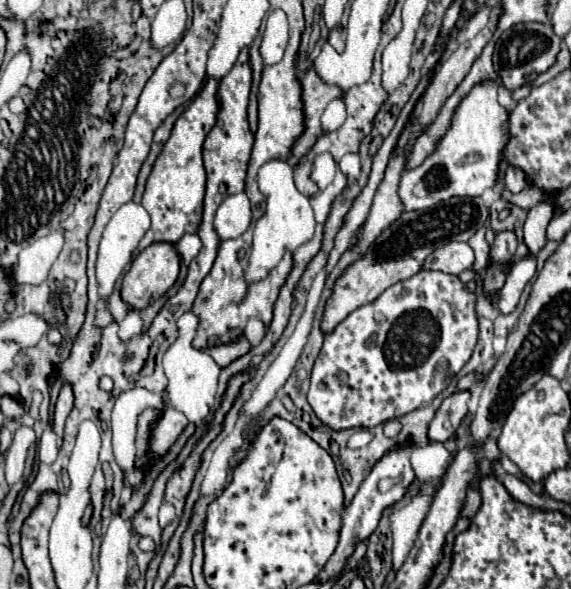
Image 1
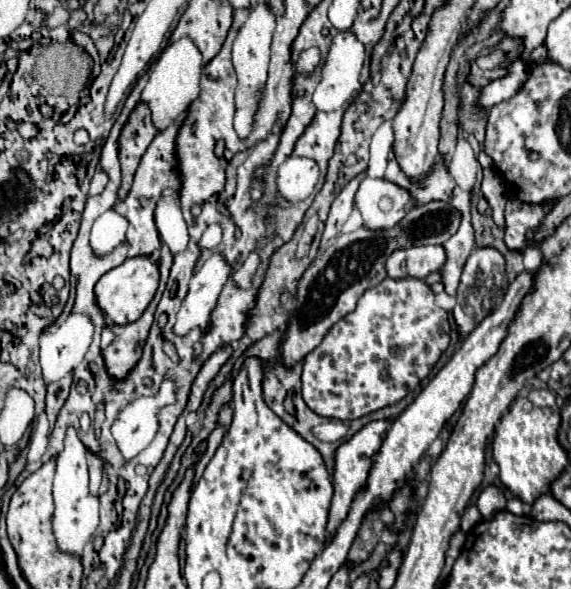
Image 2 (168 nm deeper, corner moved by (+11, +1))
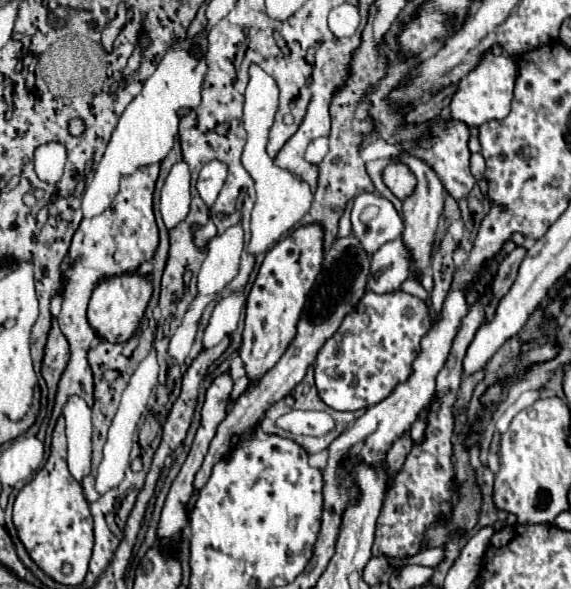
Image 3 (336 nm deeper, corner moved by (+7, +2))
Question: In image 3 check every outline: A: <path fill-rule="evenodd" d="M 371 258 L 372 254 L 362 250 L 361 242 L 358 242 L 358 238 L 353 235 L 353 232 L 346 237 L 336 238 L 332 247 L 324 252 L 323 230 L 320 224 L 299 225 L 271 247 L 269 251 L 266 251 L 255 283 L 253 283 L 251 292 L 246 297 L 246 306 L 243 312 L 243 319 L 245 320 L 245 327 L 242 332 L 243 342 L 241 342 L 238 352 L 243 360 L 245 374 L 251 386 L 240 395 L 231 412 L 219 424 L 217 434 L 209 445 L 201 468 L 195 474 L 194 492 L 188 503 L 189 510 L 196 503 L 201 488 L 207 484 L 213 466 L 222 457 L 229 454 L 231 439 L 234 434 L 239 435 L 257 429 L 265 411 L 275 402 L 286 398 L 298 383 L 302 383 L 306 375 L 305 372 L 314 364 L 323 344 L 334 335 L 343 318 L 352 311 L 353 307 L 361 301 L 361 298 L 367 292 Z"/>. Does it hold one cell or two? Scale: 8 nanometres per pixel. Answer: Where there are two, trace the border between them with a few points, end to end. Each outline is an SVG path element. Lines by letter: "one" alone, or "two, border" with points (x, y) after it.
A: two, border (324, 252), (320, 271), (304, 300), (291, 341), (273, 365), (251, 385)

